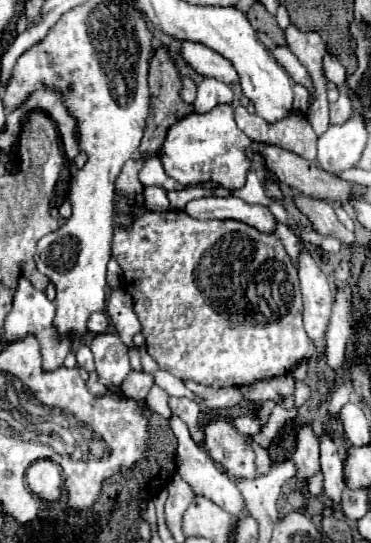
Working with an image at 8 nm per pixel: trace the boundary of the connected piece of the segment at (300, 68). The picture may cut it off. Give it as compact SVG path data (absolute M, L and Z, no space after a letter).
M274 47L270 51L274 55L274 59L290 73L290 77L294 79L294 83L306 85L306 89L312 93L312 85L310 85L310 75L306 73L304 65L298 61L298 57L294 57L294 53L288 47Z

